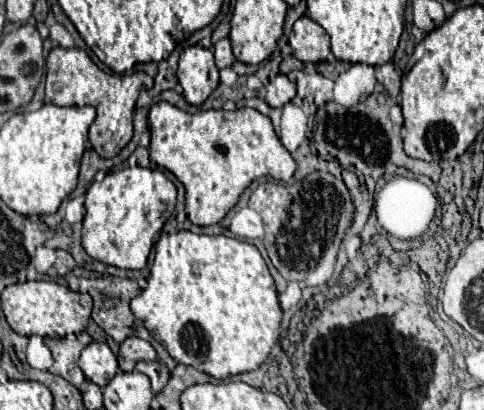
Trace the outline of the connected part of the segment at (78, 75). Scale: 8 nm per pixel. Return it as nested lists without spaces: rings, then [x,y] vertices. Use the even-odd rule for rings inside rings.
[[[54,47],[46,59],[46,99],[54,105],[92,105],[96,107],[96,121],[90,125],[92,149],[102,159],[112,159],[118,155],[132,139],[132,113],[142,87],[150,87],[150,77],[146,73],[132,75],[106,75],[102,69],[90,61],[86,51]]]

